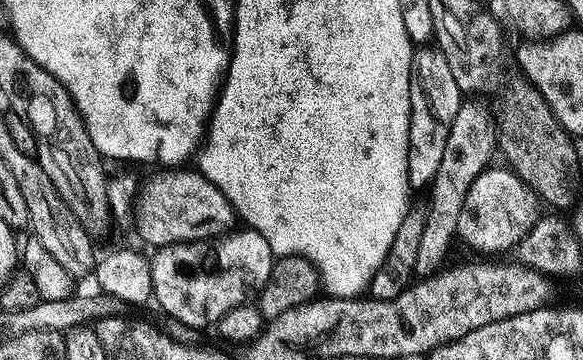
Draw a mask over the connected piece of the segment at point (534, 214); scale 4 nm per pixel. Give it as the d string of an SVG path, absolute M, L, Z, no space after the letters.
M487 166L476 178L476 182L472 182L460 210L457 239L464 240L480 252L515 249L544 215L537 194L515 172L506 166L494 167Z

